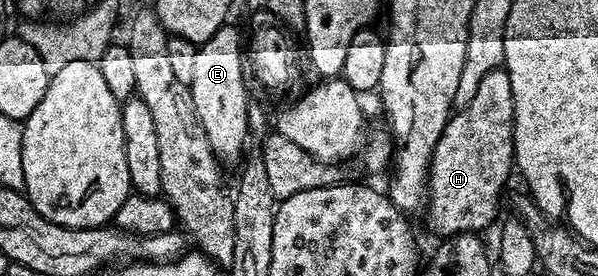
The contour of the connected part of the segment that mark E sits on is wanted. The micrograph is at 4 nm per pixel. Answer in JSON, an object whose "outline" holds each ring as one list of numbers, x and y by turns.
{"outline":[[232,22,224,23,210,39,196,49,194,82,190,86,194,110,198,110,202,130,206,130,206,138,210,138,212,152,221,162,236,159,239,161,245,151,244,139,250,136,247,126,247,102,250,92,243,85,244,63,246,60,242,55,242,34,239,34]]}

